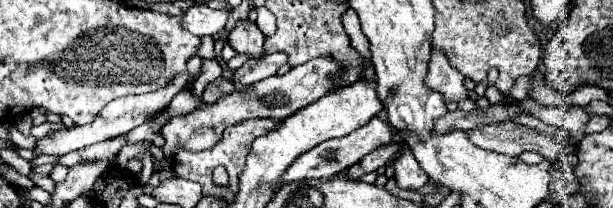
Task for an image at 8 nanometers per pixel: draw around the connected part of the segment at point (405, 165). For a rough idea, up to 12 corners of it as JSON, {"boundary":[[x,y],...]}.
{"boundary":[[411,150],[393,162],[401,188],[423,188],[429,176]]}

